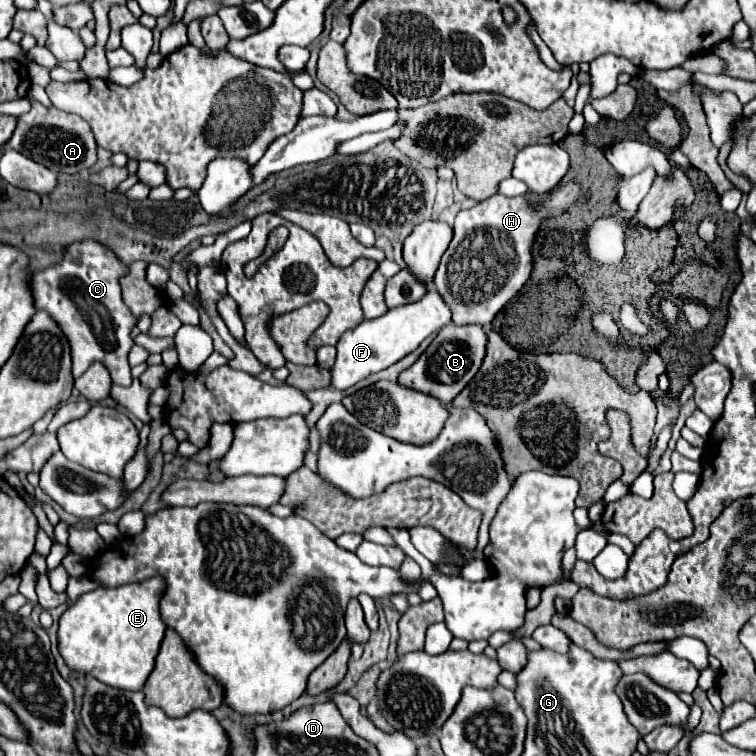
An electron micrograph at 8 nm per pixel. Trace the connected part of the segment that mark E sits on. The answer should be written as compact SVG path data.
M156 576L138 584L98 588L82 594L60 618L60 654L70 668L100 678L108 686L142 690L158 656L166 624L160 616L160 598L166 582Z

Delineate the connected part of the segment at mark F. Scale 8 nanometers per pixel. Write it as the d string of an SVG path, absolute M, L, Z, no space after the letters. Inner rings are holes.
M434 288L418 302L392 308L390 312L386 312L376 320L364 320L360 326L344 334L344 338L340 338L340 342L336 344L338 356L336 364L330 368L332 386L336 386L338 390L346 390L356 382L364 380L366 376L390 368L392 364L414 352L424 338L438 332L442 326L450 322L452 322L450 306L442 300L442 296Z

